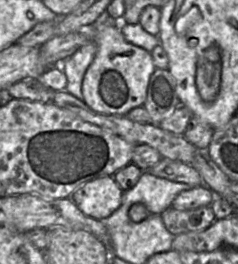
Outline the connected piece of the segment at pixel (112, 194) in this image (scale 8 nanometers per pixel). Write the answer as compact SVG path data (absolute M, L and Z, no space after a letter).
M102 176L77 188L70 198L85 215L105 220L122 204L123 192L113 176Z

